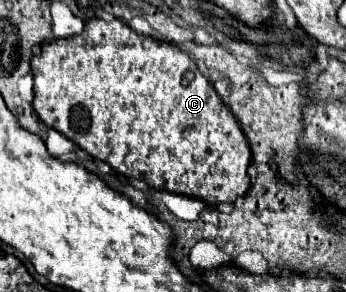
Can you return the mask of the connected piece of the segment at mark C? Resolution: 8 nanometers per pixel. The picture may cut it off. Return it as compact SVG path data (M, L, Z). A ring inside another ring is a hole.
M91 18L85 24L85 32L81 36L77 34L77 36L71 36L71 38L57 38L57 40L51 40L51 42L43 44L41 54L33 56L31 68L33 68L33 78L35 78L33 108L39 116L39 120L45 126L55 128L63 136L67 136L71 142L75 142L89 156L93 156L101 162L107 162L117 174L123 174L127 178L139 178L139 180L147 182L149 186L157 188L157 190L167 190L167 192L173 192L173 194L183 194L183 196L197 198L197 200L205 202L207 206L217 206L221 202L235 202L239 196L247 194L247 190L251 186L251 178L247 174L247 168L251 164L251 146L249 146L237 118L233 118L233 112L229 110L229 106L219 98L219 94L215 92L209 78L205 78L201 74L201 70L197 68L197 64L191 60L191 56L187 52L171 46L169 42L161 42L161 40L155 40L151 36L141 36L141 34L133 32L121 20L105 22L101 18Z

